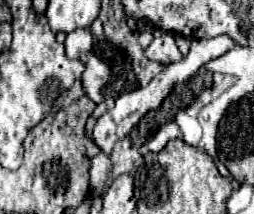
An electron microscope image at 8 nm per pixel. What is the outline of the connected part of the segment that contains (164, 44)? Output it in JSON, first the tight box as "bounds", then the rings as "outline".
{"bounds":[144,34,182,64],"outline":[[[162,34],[162,36],[154,38],[154,42],[144,50],[144,54],[148,60],[154,60],[160,64],[172,64],[182,58],[172,34]]]}

